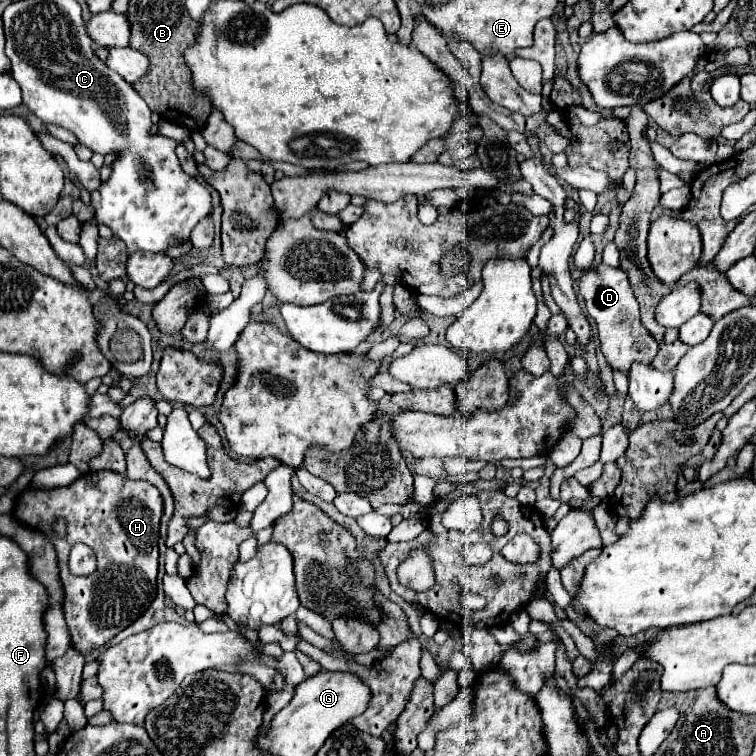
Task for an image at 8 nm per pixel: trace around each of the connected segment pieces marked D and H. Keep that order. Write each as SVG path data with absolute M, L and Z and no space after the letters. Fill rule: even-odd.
M599 264L597 268L589 270L581 278L581 296L585 298L589 316L597 322L599 328L599 340L601 340L601 352L607 360L607 364L613 370L619 370L621 374L629 374L629 368L633 362L649 364L659 352L659 344L655 338L649 336L649 332L643 328L639 320L639 304L631 292L627 274L621 272L621 268L611 268L605 264Z
M109 470L89 472L65 488L23 492L17 498L13 516L19 518L23 526L41 530L57 550L65 586L65 622L73 648L81 654L101 648L151 606L157 592L157 542L163 516L163 498L153 484L145 480L127 480L123 474ZM59 518L67 522L65 536L53 530ZM77 542L91 546L97 556L97 570L89 576L75 576L69 570L69 552Z

